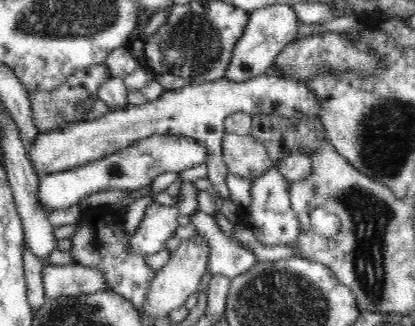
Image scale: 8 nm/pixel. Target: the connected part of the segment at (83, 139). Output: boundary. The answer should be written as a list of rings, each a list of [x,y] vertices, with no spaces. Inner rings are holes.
[[[284,75],[276,76],[260,76],[255,80],[245,83],[226,82],[221,79],[206,84],[195,84],[192,88],[180,89],[178,92],[164,92],[160,98],[140,107],[130,106],[124,111],[108,111],[105,115],[100,115],[92,121],[86,121],[84,124],[76,124],[70,128],[64,129],[63,132],[50,132],[38,135],[37,139],[32,142],[28,149],[27,159],[38,178],[42,179],[44,175],[51,175],[56,172],[66,172],[81,165],[90,164],[93,161],[103,158],[116,151],[126,149],[130,145],[136,144],[138,139],[146,139],[152,134],[183,134],[197,141],[198,145],[209,151],[206,157],[207,179],[218,189],[218,193],[222,200],[226,201],[230,198],[230,192],[226,185],[228,168],[222,154],[223,128],[226,118],[231,114],[243,112],[250,115],[276,115],[286,118],[302,118],[304,115],[311,119],[320,117],[320,104],[317,97],[313,96],[305,83],[298,83],[296,80],[284,77]]]

